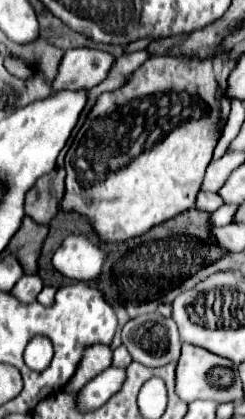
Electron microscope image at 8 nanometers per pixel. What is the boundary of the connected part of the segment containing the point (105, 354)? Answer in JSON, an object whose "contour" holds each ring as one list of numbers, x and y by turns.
{"contour":[[103,344,87,346,87,350,83,352,83,358,79,362,79,370,75,370,75,374,71,376,71,382,65,386,65,390,77,392,79,388,83,388,91,378,95,378,99,372,103,372,105,368,111,366,111,356,113,356,113,352,109,350,109,346,103,346]]}

